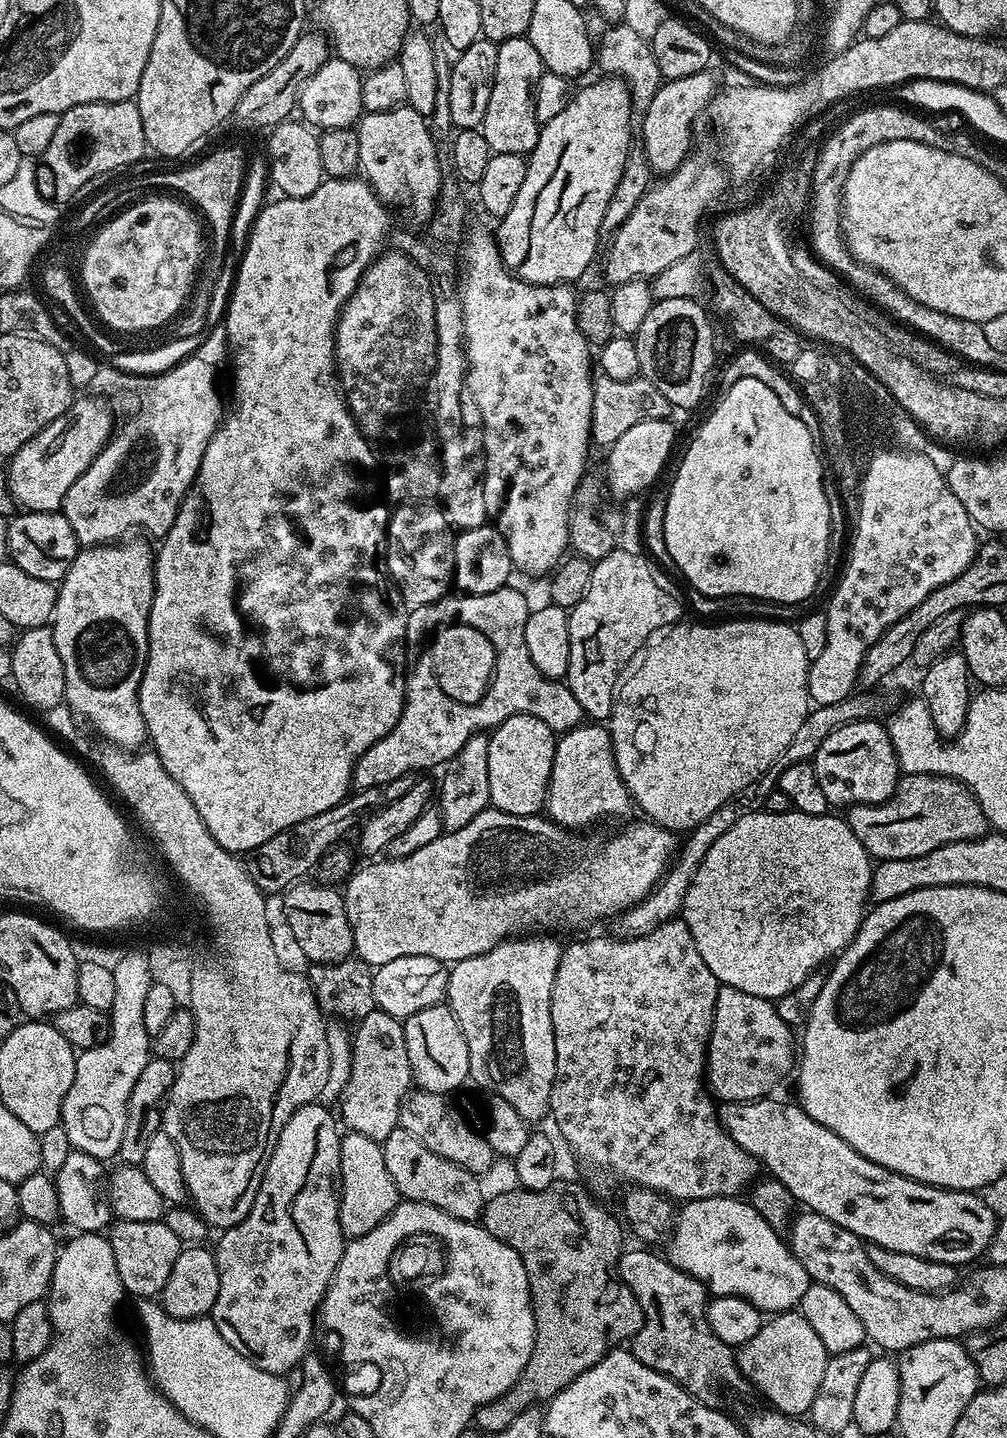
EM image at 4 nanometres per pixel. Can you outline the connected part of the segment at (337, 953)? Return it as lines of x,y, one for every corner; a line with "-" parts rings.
297,882
283,893
284,916
302,955
312,964
333,964
353,955
350,918
346,918
344,897
324,884

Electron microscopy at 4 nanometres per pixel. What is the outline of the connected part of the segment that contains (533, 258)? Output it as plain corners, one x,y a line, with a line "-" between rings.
599,78
593,84
588,84
584,89
573,91
572,100
562,110
562,114
557,114
555,118
550,118
540,129
540,137
534,146
534,150
527,157
528,169
526,170
526,182
522,182
521,188
518,189
518,198
514,198
514,206
510,206
510,214
499,217
497,228
494,228
496,245
500,251
500,257
505,268
517,276
519,280
525,280
531,284
566,284
571,285
572,280
576,280
592,264
592,259
596,256
596,247
600,244
602,233
602,218
606,214
606,206
610,206
610,198
618,186
618,178
622,178
622,170
626,166
630,155
632,144
632,116
634,109
632,106
632,95
628,85
619,78

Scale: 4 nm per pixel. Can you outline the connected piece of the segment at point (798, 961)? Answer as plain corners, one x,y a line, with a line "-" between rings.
765,810
746,812
740,815
738,822
734,822
734,826
730,826
730,830
726,830
726,834
722,834
722,838
718,838
718,842
714,842
714,846
710,846
710,850
706,850
706,856
699,864
691,880
690,889
686,892
680,916
690,930
698,954
706,966
710,966
710,974
714,974
714,978
720,981
723,987
742,990
742,994
754,994
754,998
773,1002
781,1000
783,996
790,994
790,990
806,982
810,973
839,956
846,946
850,946
854,934
858,934
860,923
864,920
866,909
870,904
874,860
862,846
862,842
854,838
854,830
850,830
847,819
843,815
832,815
815,816
795,810
786,813
772,813

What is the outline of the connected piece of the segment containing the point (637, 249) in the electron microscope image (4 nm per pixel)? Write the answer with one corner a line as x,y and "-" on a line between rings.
689,158
649,187
638,206
630,210
630,218
626,218
626,222
611,233
609,240
612,241
604,256
604,276
609,285
631,280
647,281
696,252
696,231
700,228
700,219
728,196
729,177
725,169
717,164

